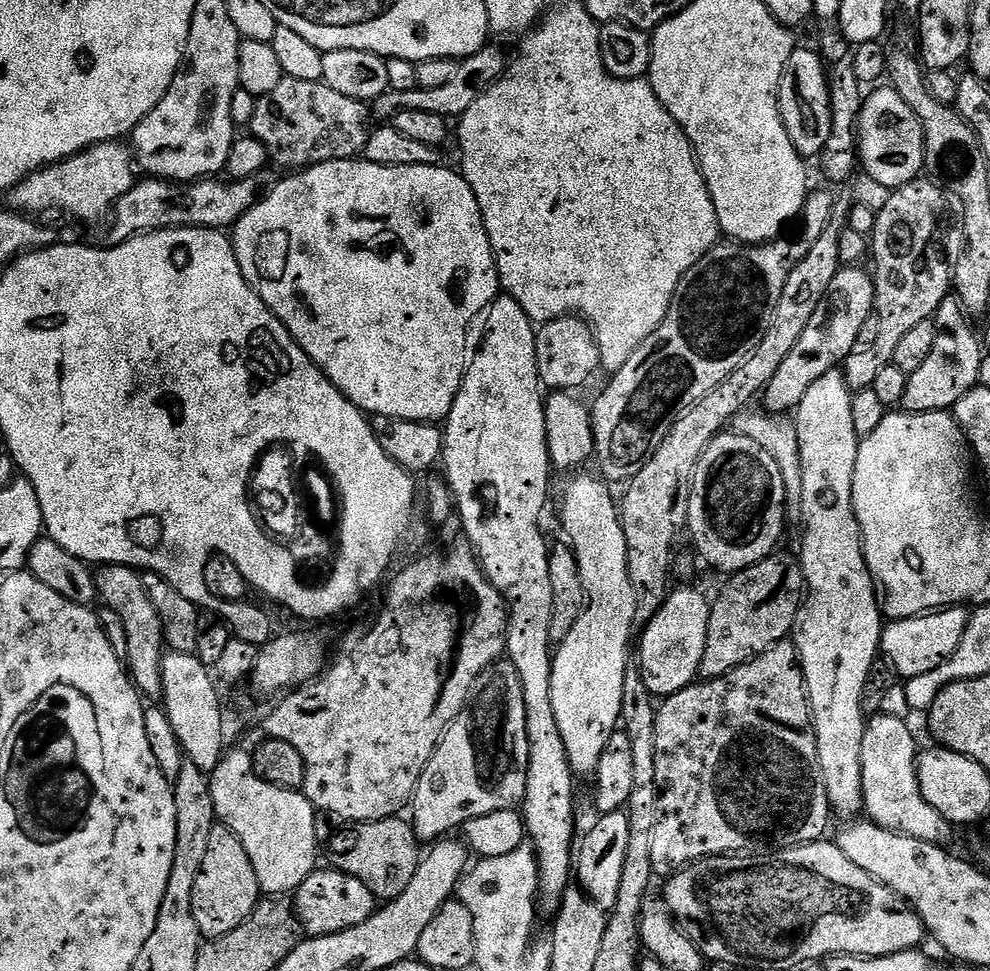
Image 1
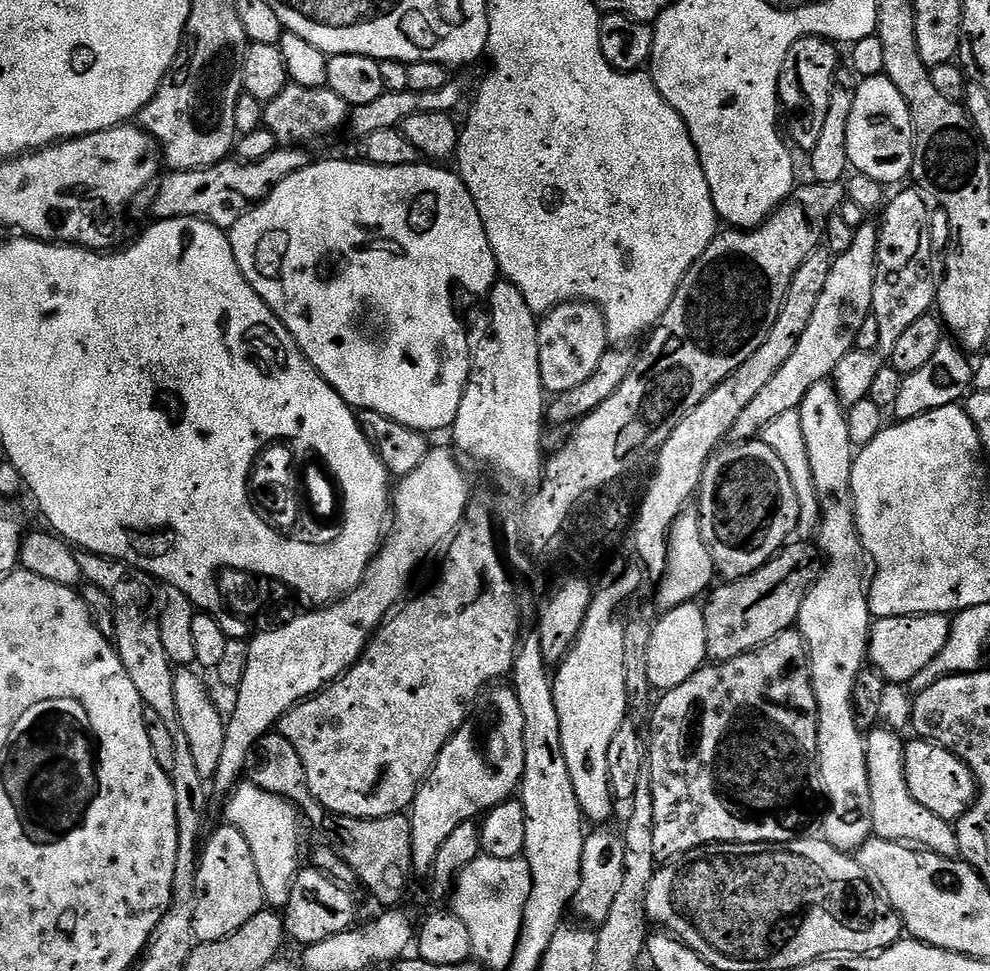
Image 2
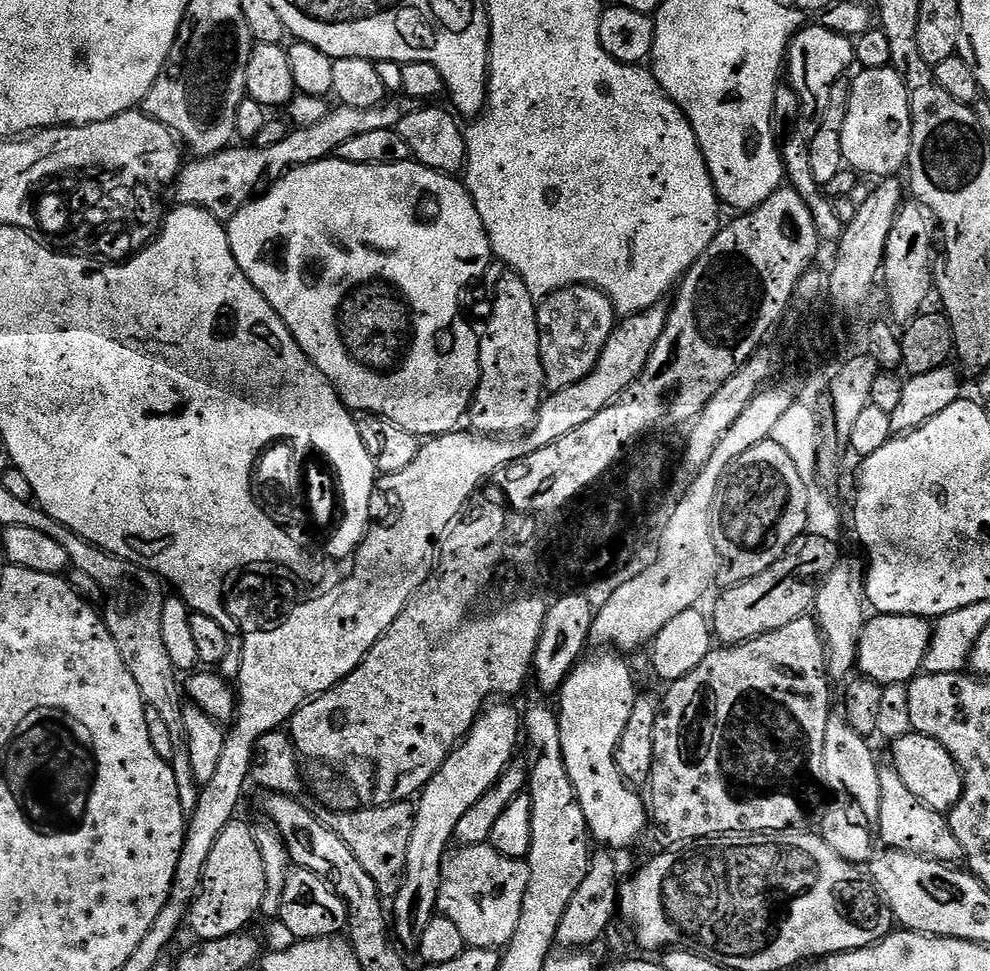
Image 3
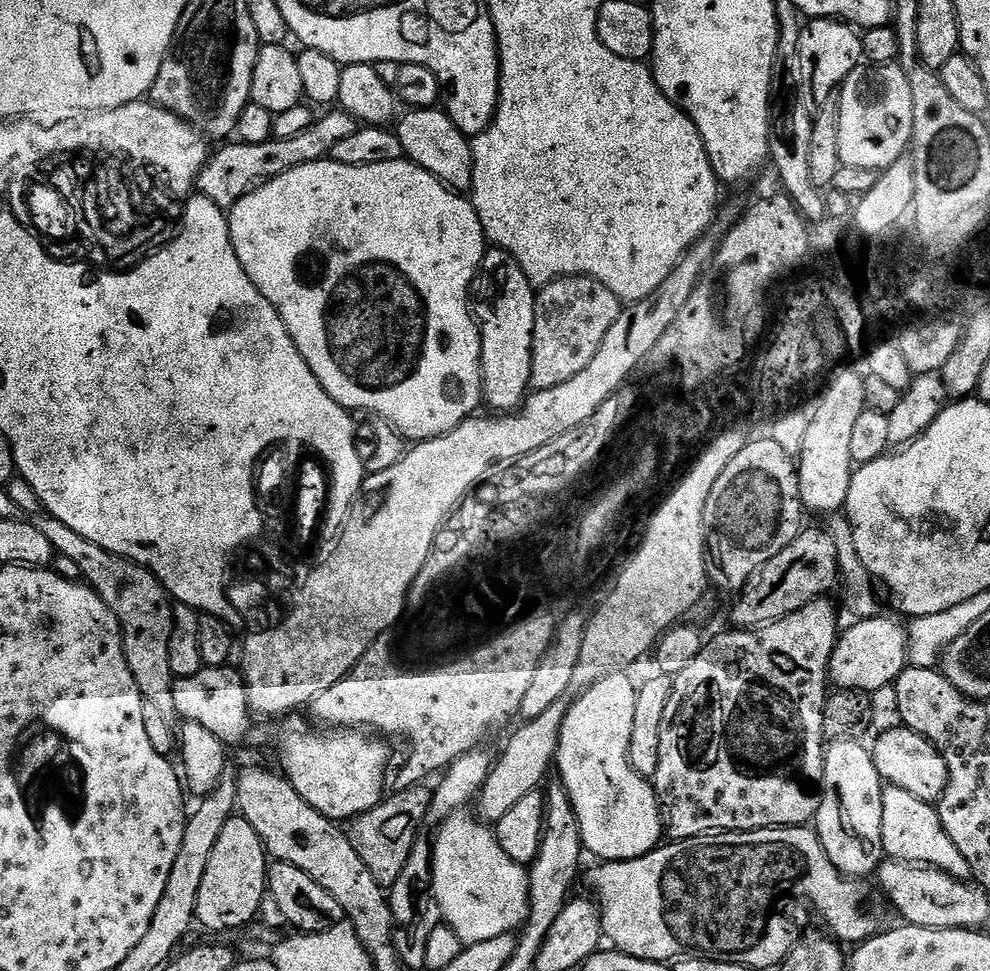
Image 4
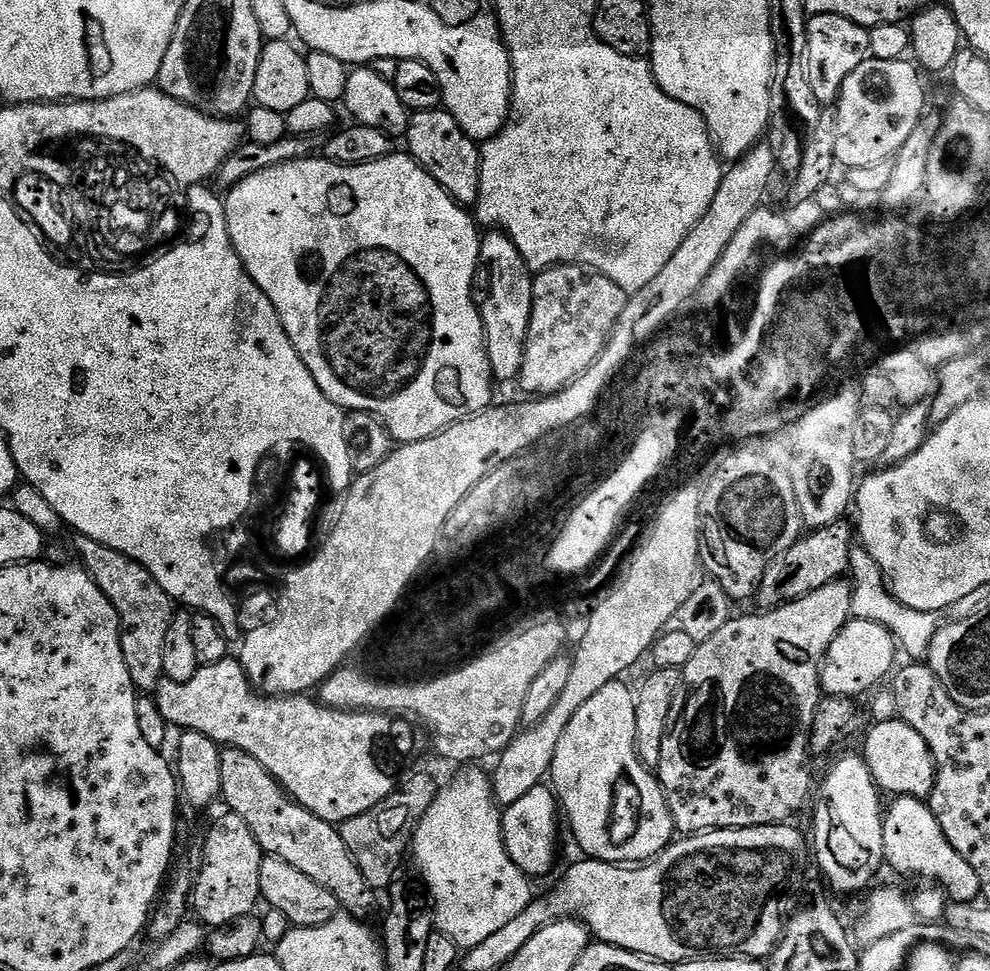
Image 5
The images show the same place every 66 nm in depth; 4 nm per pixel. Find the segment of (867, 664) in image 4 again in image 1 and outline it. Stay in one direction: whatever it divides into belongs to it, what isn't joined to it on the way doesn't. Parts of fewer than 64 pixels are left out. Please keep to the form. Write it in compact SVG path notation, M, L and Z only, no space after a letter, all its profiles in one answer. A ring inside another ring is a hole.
M953 606L943 610L933 610L923 616L911 616L905 620L893 620L883 625L880 634L880 652L892 663L892 668L905 681L919 675L936 671L958 650L966 634L969 609Z

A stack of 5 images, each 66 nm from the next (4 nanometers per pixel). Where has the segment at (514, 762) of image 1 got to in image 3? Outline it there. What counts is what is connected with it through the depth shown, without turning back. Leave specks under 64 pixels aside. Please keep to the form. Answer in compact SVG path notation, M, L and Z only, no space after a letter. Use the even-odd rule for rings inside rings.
M492 703L476 717L468 735L457 744L415 801L416 817L414 830L410 830L410 847L406 849L406 870L400 888L390 900L390 924L401 949L419 949L426 926L430 926L432 917L438 912L436 903L440 897L443 863L449 851L448 843L453 843L458 822L462 822L462 814L466 814L466 810L470 810L470 806L474 806L474 802L478 802L478 798L498 782L508 765L513 763L516 743L519 740L521 743L521 713L516 713L508 705L511 703Z

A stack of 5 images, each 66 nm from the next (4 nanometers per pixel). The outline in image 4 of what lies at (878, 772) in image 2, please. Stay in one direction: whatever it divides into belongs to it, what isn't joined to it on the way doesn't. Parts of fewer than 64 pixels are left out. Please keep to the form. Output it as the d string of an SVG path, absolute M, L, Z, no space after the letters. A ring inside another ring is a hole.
M891 786L884 788L882 794L882 838L880 846L885 857L905 864L919 864L925 868L937 868L949 872L955 880L967 881L972 876L966 858L962 858L958 846L954 846L950 834L940 821L940 813L933 805L914 798L910 790Z

